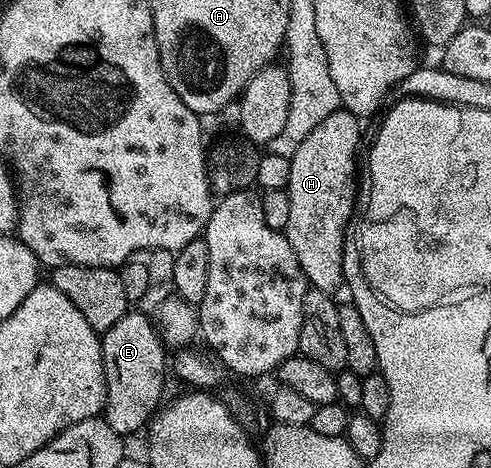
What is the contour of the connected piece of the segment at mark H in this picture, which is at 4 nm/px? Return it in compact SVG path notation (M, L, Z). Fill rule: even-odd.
M344 109L333 112L333 116L325 116L325 120L321 120L321 124L317 124L317 128L313 128L313 132L309 132L309 136L305 136L305 140L301 140L301 144L297 148L297 152L293 152L291 157L291 167L289 168L289 184L286 191L289 196L289 224L286 228L287 239L293 248L293 252L297 256L297 260L301 264L301 268L305 272L308 283L314 289L334 295L335 289L342 287L345 282L345 266L343 270L343 237L347 234L347 221L351 218L351 213L355 210L355 157L359 154L359 122L360 119Z

